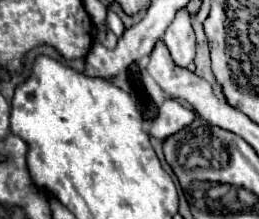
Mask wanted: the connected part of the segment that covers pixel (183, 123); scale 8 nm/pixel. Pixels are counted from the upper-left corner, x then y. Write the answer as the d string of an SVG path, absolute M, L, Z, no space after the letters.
M167 97L163 101L163 105L159 107L157 117L151 123L151 135L155 135L157 139L163 141L165 137L187 127L193 119L195 119L195 113L191 109L183 107L179 101Z

